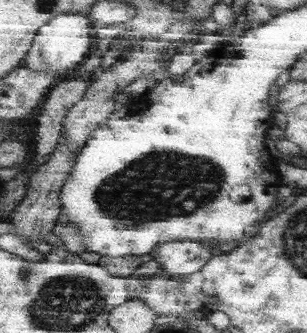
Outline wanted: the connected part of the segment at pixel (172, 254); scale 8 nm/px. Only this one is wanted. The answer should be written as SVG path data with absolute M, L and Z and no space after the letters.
M175 241L157 245L151 251L161 265L160 274L178 277L198 273L212 259L212 244L199 241Z

